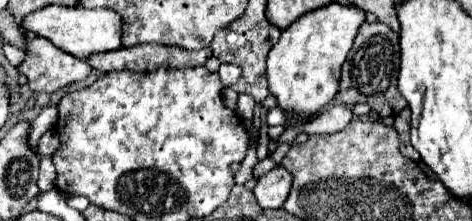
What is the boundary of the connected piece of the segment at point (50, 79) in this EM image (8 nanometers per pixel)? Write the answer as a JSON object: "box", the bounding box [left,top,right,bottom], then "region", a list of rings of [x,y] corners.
{"box":[19,38,91,92],"region":[[[33,38],[27,40],[25,60],[19,66],[19,72],[27,76],[31,90],[57,92],[71,82],[85,80],[91,68],[89,62],[61,52],[57,46],[49,44],[49,40]]]}

